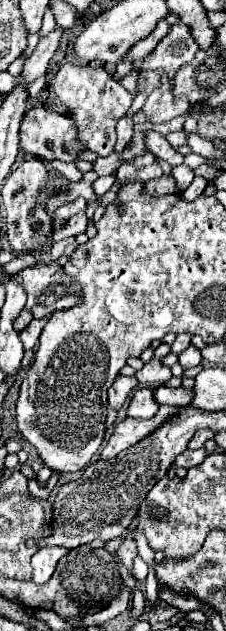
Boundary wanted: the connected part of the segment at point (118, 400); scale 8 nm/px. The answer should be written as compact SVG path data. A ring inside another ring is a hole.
M119 375L115 379L115 383L109 387L109 407L119 411L135 387L137 387L137 379L135 377Z

